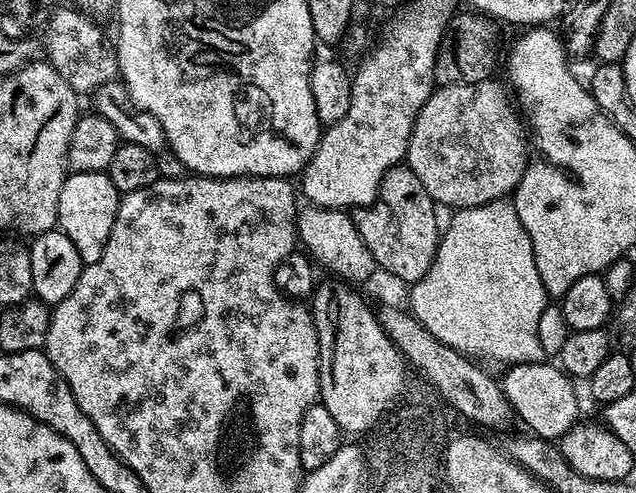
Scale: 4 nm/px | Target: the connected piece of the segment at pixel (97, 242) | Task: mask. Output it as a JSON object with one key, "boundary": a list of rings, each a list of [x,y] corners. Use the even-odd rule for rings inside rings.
{"boundary":[[[72,172],[63,180],[57,225],[62,233],[69,235],[84,265],[97,263],[97,259],[101,259],[101,251],[105,251],[105,243],[109,243],[109,231],[113,231],[113,223],[117,219],[120,200],[121,195],[107,178],[106,172]]]}

